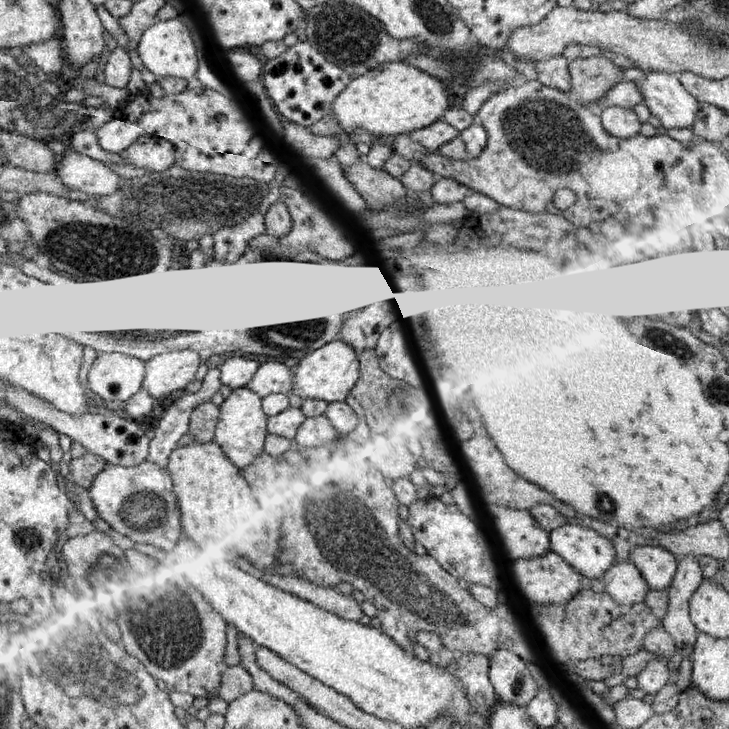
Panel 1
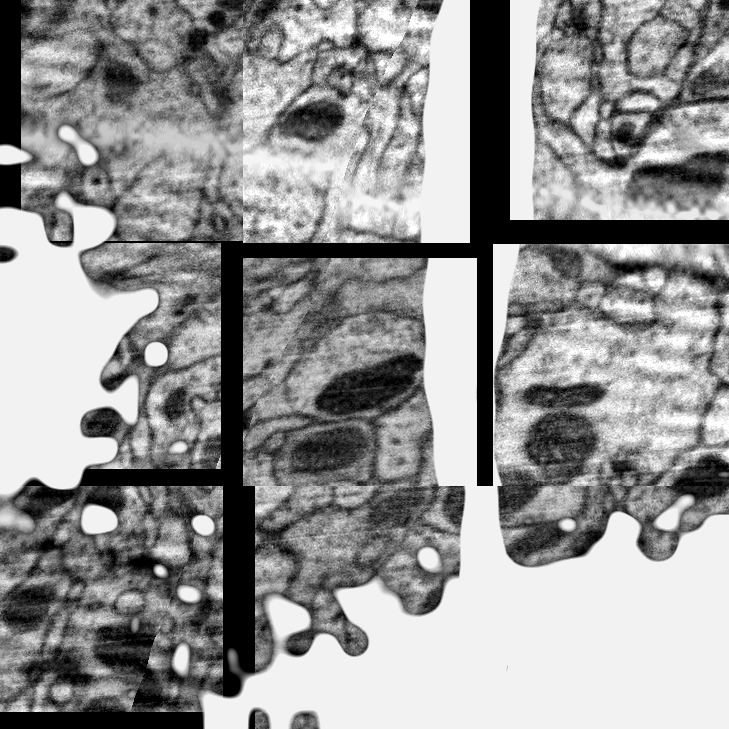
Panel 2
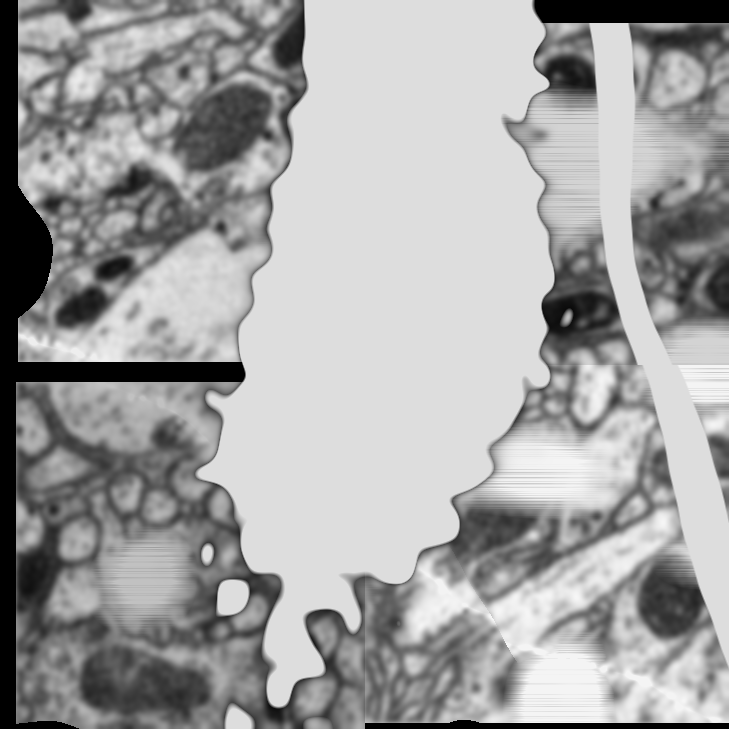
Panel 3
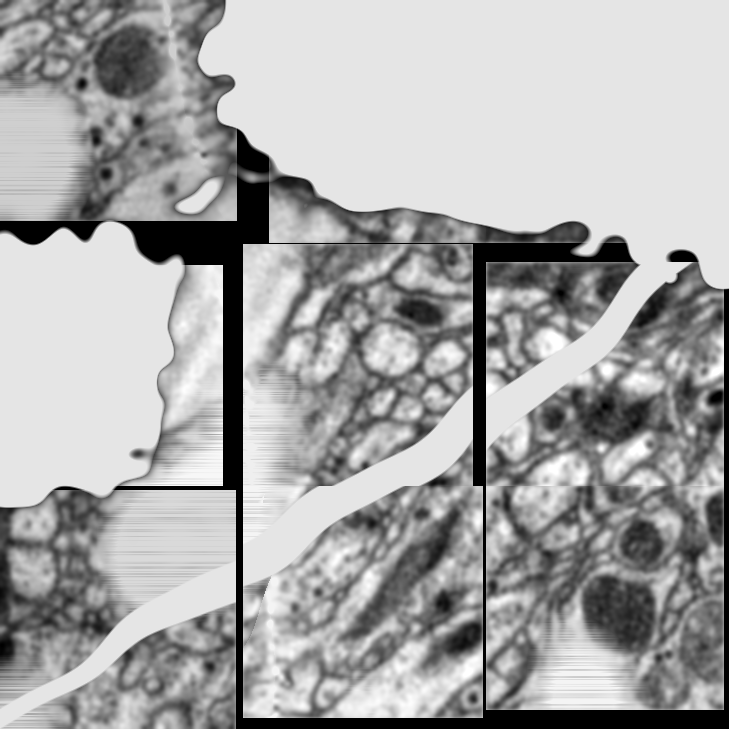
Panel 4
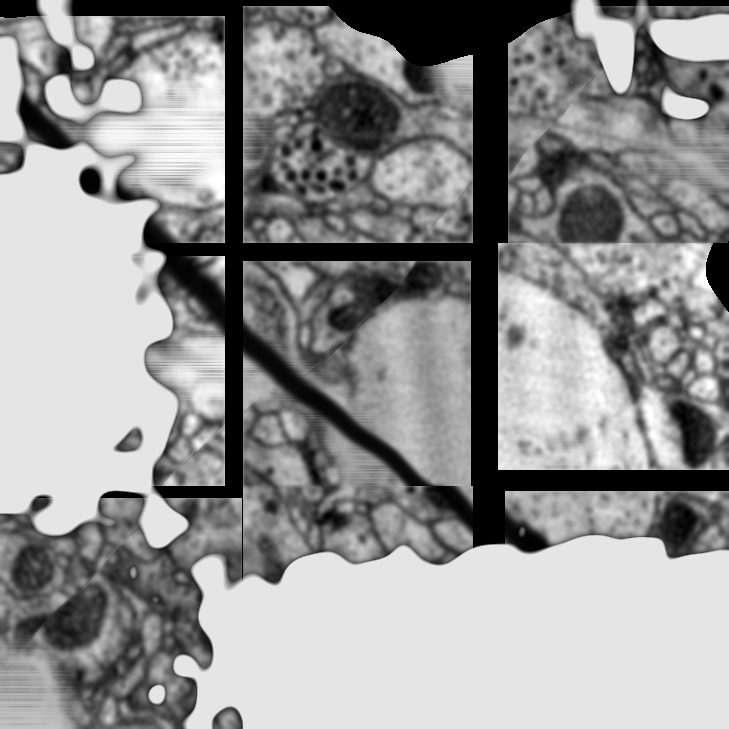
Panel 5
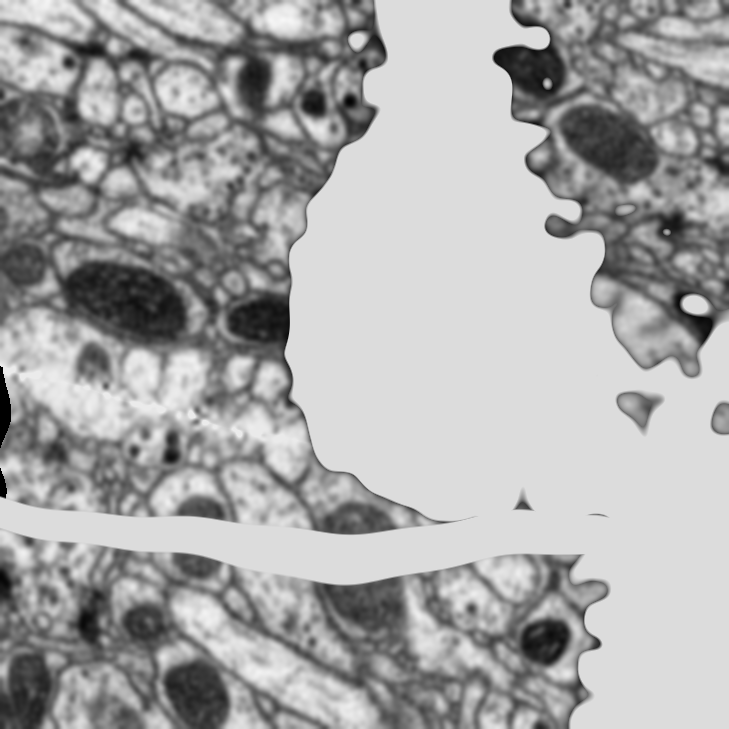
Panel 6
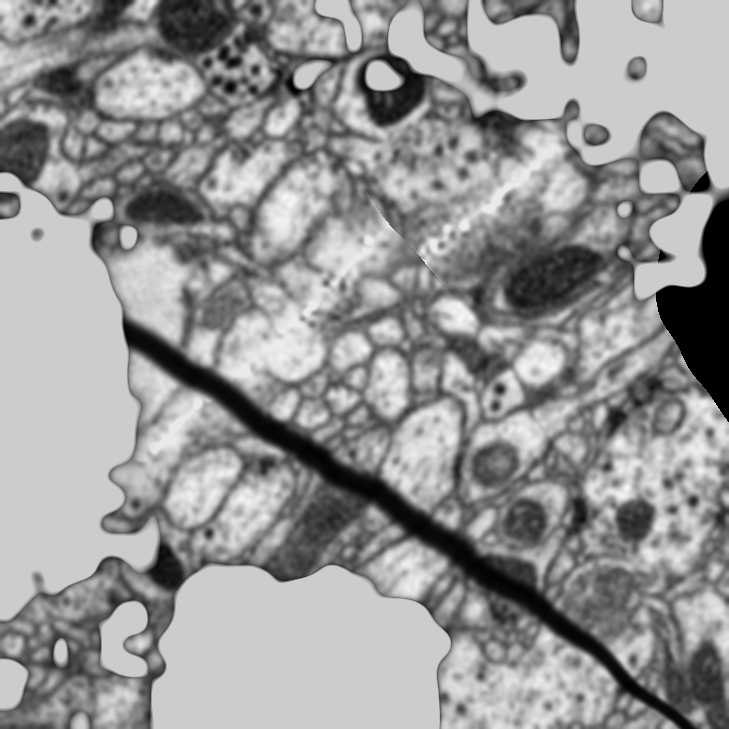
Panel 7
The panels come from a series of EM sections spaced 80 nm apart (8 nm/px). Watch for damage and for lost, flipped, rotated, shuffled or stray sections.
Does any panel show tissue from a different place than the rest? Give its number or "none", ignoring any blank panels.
2

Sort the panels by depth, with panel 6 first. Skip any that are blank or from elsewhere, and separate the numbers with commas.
6, 3, 1, 7, 4, 5

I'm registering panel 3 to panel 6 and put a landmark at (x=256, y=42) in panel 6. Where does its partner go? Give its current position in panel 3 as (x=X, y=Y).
(x=564, y=43)

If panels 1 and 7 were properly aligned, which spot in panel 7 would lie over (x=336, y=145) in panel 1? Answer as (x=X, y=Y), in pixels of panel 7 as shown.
(x=211, y=130)

